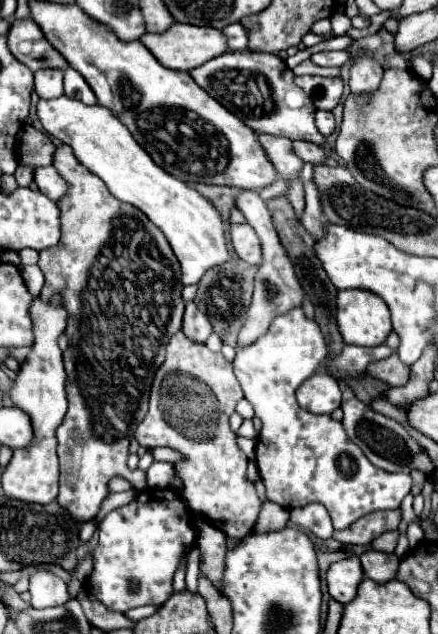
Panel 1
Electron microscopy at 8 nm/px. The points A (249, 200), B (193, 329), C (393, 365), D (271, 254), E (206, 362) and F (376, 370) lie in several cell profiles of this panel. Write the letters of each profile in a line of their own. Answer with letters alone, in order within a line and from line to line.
A D
B
C F
E

